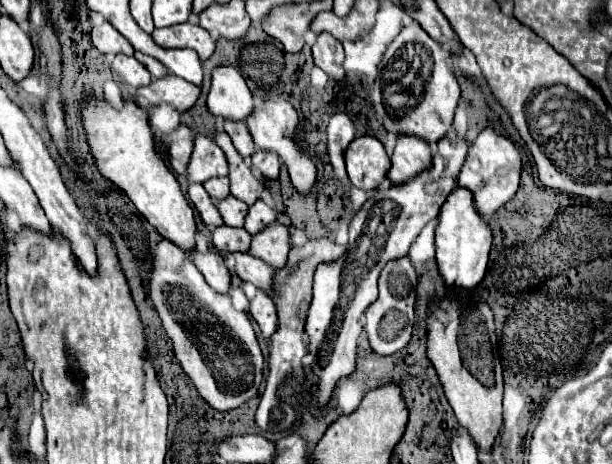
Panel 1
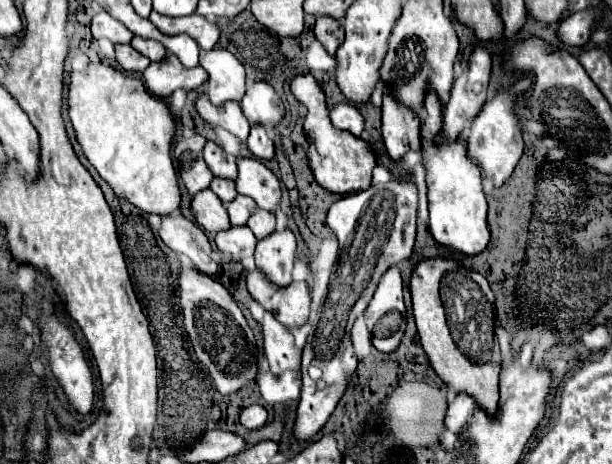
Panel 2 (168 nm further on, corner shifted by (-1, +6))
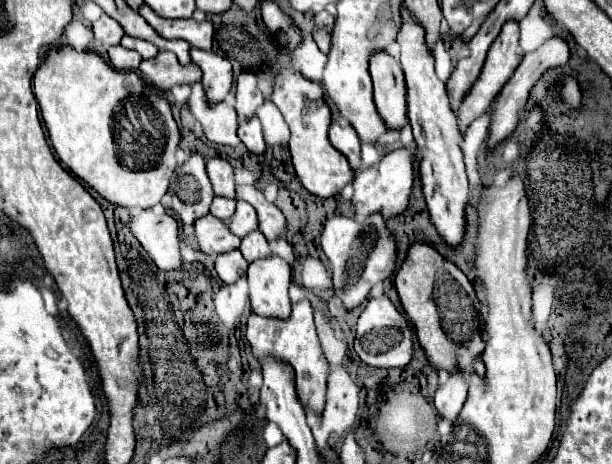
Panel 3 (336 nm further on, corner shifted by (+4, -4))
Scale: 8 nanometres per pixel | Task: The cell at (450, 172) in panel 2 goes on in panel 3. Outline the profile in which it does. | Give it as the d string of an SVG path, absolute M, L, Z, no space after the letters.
M401 5L401 33L397 33L401 45L401 67L407 85L407 115L411 119L417 149L421 151L421 185L423 195L431 213L431 221L447 245L459 245L465 233L465 205L469 199L469 185L463 165L463 153L459 149L461 133L457 129L457 117L451 109L445 93L445 83L439 81L433 69L433 55L425 43L425 29L409 15L407 7Z

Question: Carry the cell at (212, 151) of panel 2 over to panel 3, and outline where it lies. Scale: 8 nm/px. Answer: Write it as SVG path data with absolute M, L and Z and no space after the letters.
M209 159L207 161L207 175L211 179L213 191L219 197L235 199L235 177L233 177L233 167L225 159Z

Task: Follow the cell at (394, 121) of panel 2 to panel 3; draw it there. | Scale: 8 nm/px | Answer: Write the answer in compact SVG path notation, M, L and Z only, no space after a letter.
M383 49L371 55L369 71L375 89L375 105L391 131L399 131L405 123L407 99L401 65Z

